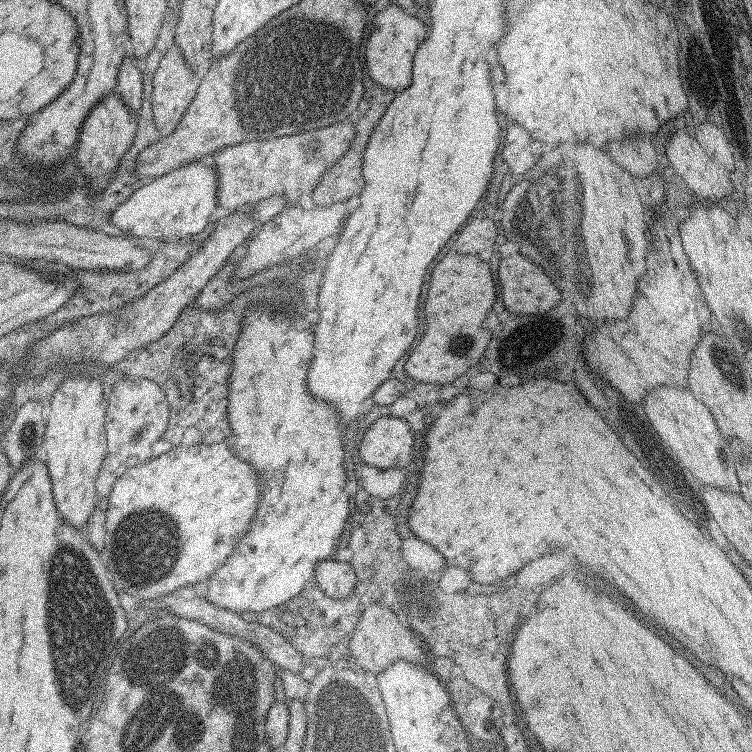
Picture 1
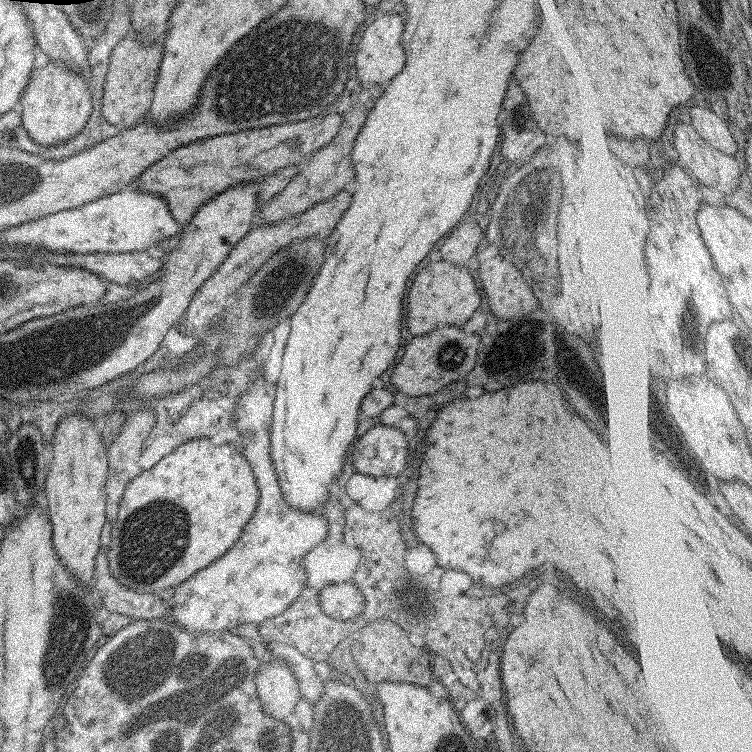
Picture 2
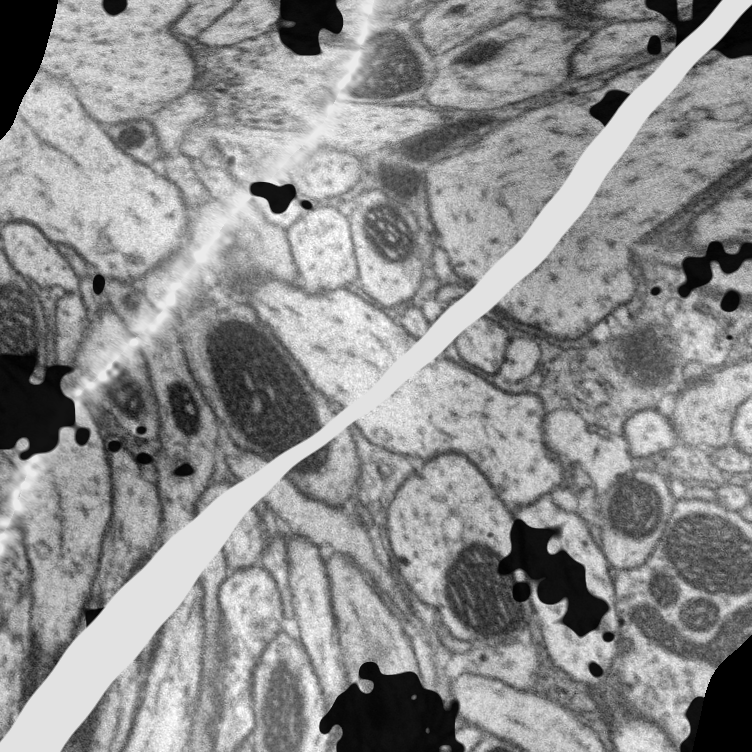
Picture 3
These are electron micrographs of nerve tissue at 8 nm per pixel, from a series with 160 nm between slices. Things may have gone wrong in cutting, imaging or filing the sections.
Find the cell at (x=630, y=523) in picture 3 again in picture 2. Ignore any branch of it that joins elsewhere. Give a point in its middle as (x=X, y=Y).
(x=277, y=690)

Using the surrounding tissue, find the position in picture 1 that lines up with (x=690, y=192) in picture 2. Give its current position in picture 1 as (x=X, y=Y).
(x=675, y=196)

